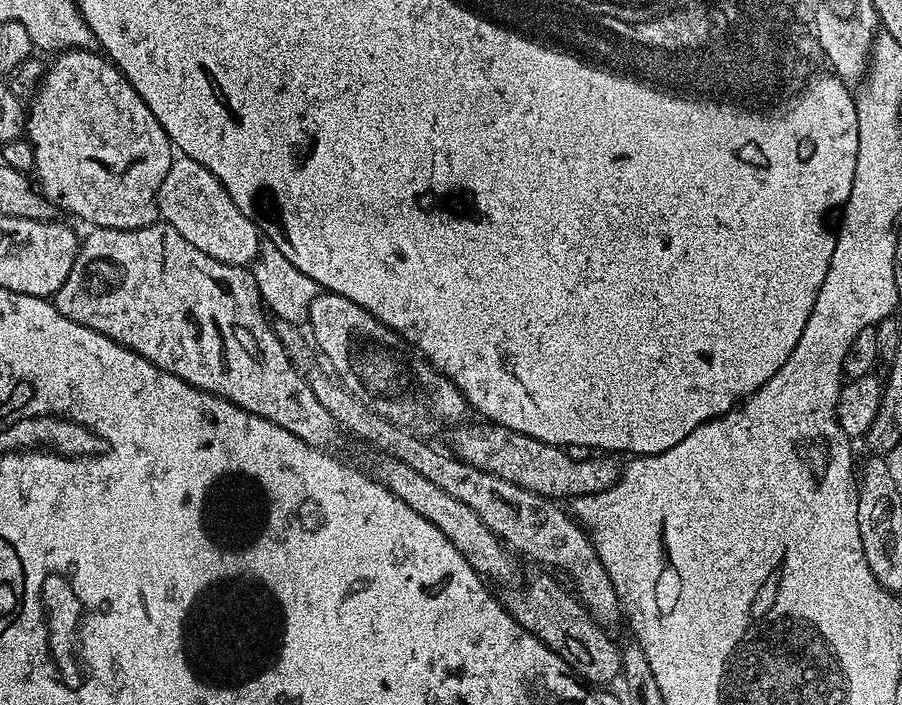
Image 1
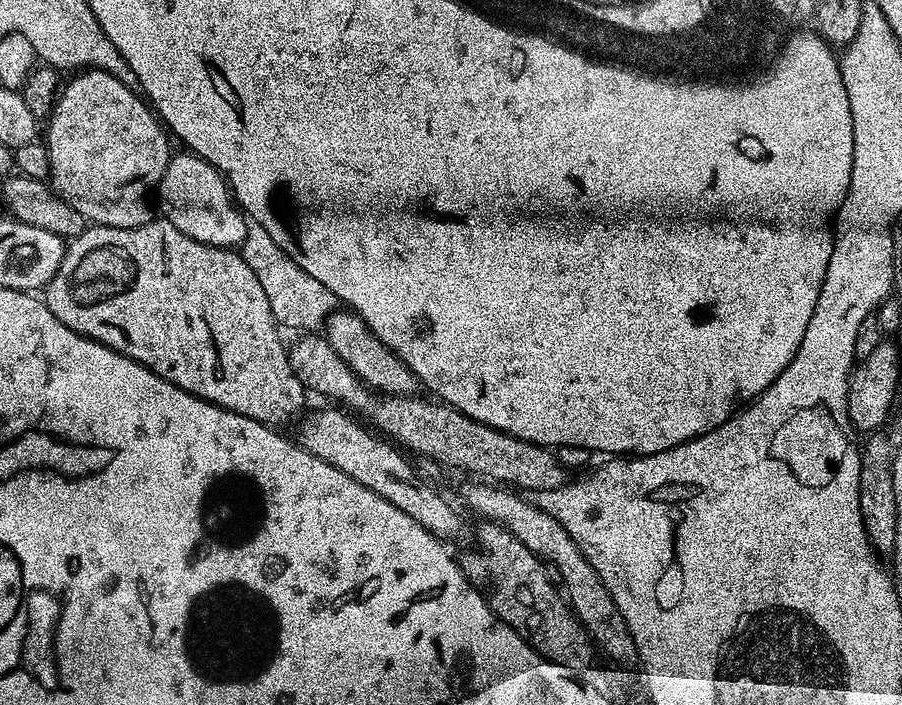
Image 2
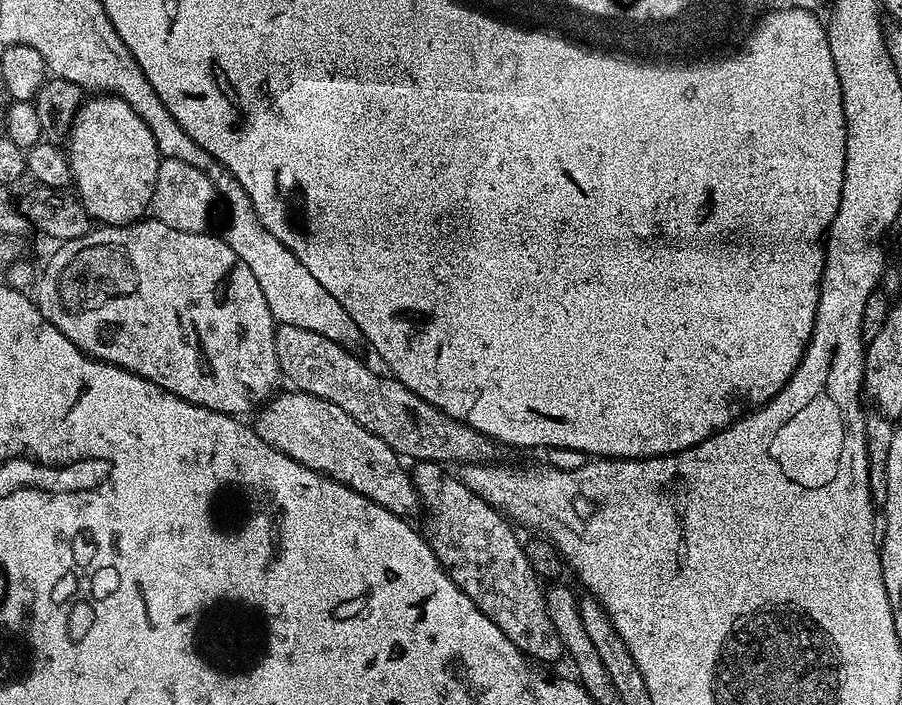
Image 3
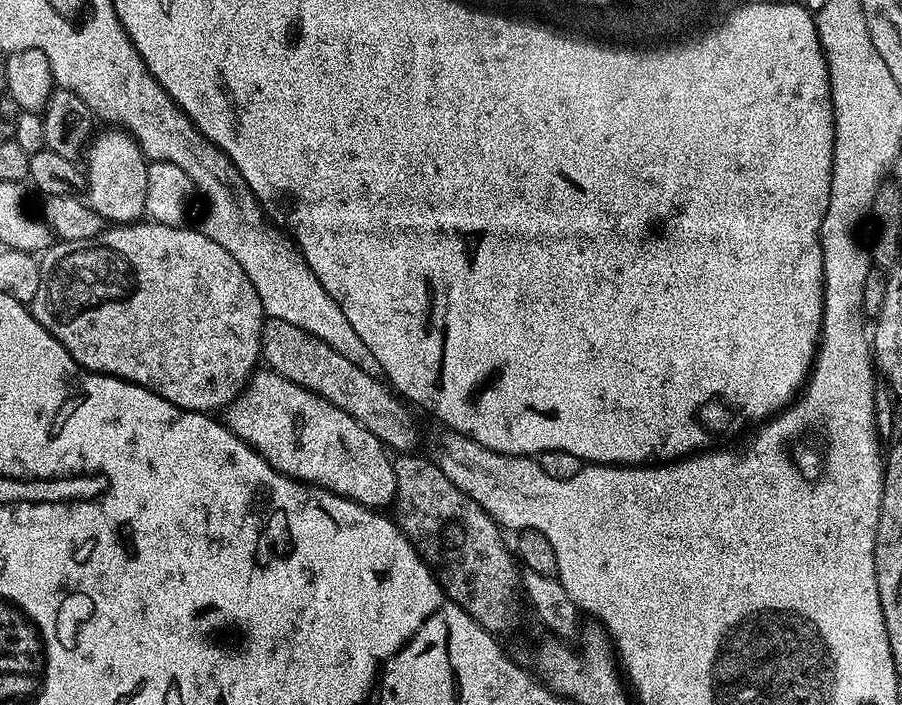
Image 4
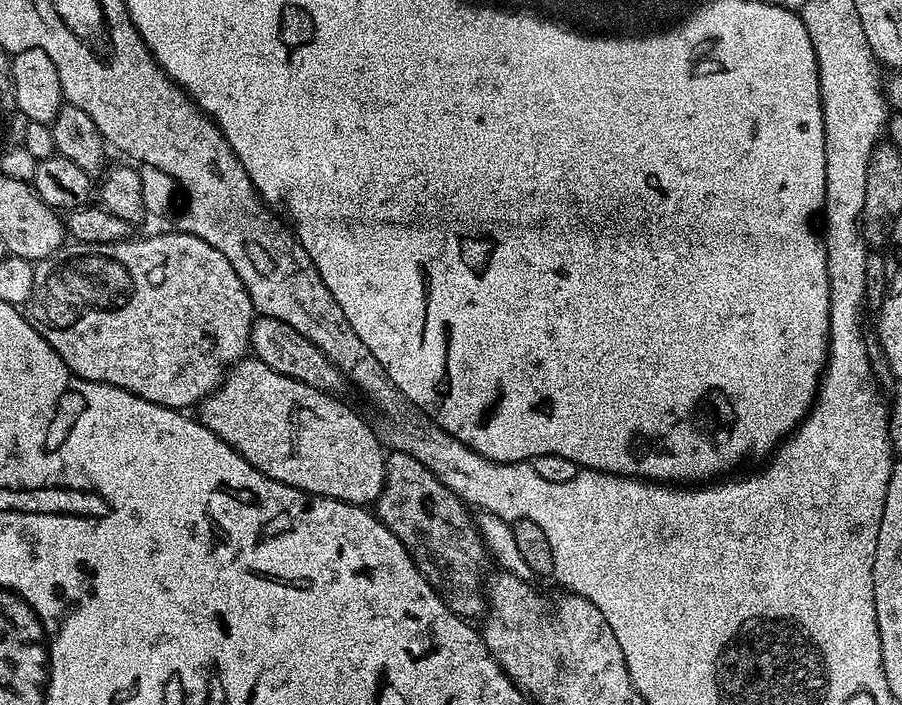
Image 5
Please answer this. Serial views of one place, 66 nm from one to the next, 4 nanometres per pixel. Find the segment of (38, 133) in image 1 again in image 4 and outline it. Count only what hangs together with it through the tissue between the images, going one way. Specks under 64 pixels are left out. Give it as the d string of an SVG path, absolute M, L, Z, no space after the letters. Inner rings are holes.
M108 126L105 129L105 132L95 133L94 144L97 144L97 148L93 147L86 156L86 200L104 221L116 226L131 224L145 215L150 161L128 131L119 126Z

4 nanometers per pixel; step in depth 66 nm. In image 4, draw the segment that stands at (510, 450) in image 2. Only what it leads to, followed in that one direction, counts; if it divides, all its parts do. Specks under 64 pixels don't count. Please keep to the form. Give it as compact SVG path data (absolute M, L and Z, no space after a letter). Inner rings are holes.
M267 319L263 328L261 357L275 374L287 378L294 385L317 393L339 409L344 409L355 421L366 426L366 430L370 430L379 438L385 447L408 454L419 442L420 428L412 417L413 409L395 395L383 381L378 382L375 375L362 371L348 358L343 358L342 354L338 354L316 335L311 335L308 331L281 319Z

